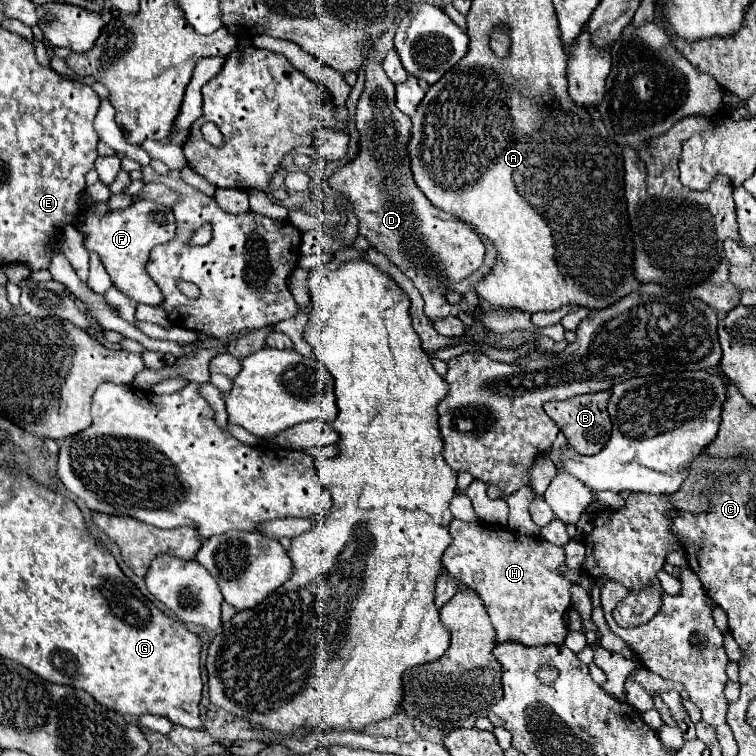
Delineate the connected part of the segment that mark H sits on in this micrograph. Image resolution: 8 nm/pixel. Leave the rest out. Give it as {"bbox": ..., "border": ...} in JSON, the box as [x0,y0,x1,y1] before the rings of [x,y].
{"bbox":[442,522,572,646],"border":[[[450,522],[452,544],[446,548],[442,556],[442,564],[446,570],[468,588],[476,590],[482,598],[490,622],[496,630],[496,644],[518,642],[524,646],[546,646],[546,644],[562,644],[568,628],[564,622],[564,612],[570,608],[570,588],[572,582],[564,576],[562,568],[566,568],[566,554],[560,546],[554,546],[538,536],[532,538],[532,550],[528,550],[528,536],[516,534],[508,528],[488,526],[482,522]]]}

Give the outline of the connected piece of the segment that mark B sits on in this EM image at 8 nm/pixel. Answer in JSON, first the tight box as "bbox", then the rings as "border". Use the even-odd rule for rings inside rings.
{"bbox":[544,392,610,454],"border":[[[596,392],[596,394],[582,394],[582,396],[574,396],[574,398],[566,398],[562,402],[546,402],[544,404],[544,412],[556,422],[558,430],[566,436],[568,444],[580,452],[580,454],[596,454],[598,450],[602,450],[608,440],[610,440],[610,418],[606,412],[606,404],[608,404],[610,394],[608,392]]]}

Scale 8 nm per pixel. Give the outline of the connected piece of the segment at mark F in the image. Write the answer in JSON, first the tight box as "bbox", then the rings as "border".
{"bbox":[78,200,176,306],"border":[[[134,200],[128,208],[110,212],[106,216],[96,216],[92,212],[84,212],[82,220],[78,224],[78,232],[82,234],[82,244],[86,250],[96,252],[100,256],[102,266],[106,268],[112,284],[126,294],[130,300],[138,304],[150,304],[158,306],[162,302],[162,292],[158,286],[150,280],[150,276],[144,270],[144,264],[148,260],[150,250],[156,244],[170,242],[176,234],[174,216],[170,208],[164,208],[160,204],[154,204],[150,200]]]}

